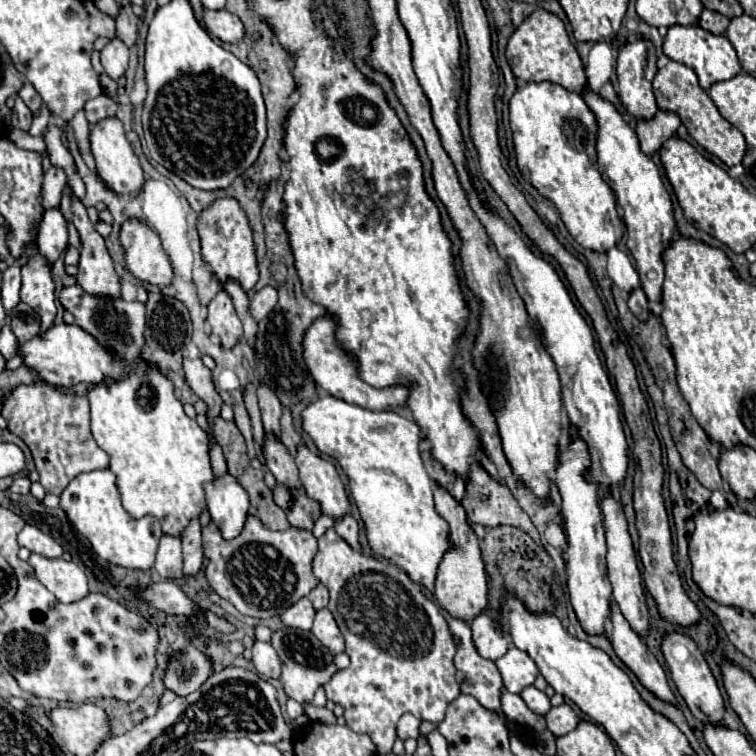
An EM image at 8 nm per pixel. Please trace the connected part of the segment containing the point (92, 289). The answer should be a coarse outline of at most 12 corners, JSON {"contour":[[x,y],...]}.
{"contour":[[72,197],[72,223],[82,241],[76,275],[92,295],[120,297],[120,279],[90,223]]}

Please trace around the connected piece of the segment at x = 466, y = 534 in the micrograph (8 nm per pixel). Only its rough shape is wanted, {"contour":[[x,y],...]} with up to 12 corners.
{"contour":[[436,485],[452,549],[434,599],[470,623],[488,607],[486,571],[462,503]]}

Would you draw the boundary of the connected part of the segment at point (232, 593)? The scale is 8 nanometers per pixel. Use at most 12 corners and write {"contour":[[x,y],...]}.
{"contour":[[248,515],[234,541],[202,527],[204,577],[242,615],[270,619],[318,579],[308,529]]}

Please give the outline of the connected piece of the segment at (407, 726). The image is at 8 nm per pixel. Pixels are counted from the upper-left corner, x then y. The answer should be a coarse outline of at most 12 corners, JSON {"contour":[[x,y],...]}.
{"contour":[[404,713],[398,721],[398,737],[418,737],[420,719]]}

